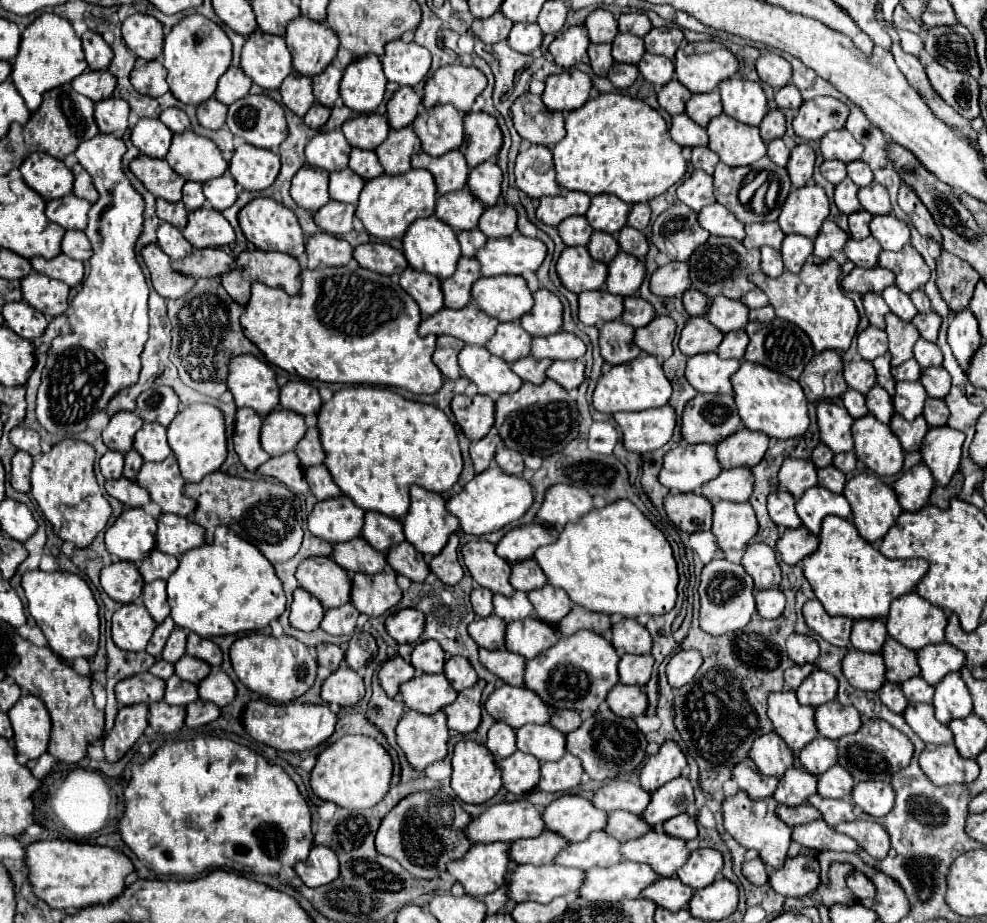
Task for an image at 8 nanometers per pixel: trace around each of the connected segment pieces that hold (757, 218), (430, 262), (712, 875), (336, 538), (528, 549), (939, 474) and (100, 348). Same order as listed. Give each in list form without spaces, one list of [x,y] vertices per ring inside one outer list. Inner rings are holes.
[[[719,162],[715,166],[715,196],[717,202],[723,204],[729,212],[735,214],[737,220],[741,220],[743,224],[755,224],[755,222],[773,222],[779,216],[781,210],[781,202],[775,204],[773,210],[769,210],[767,214],[755,214],[751,210],[745,210],[745,206],[741,206],[737,194],[741,190],[741,182],[743,178],[751,172],[751,166],[743,166],[743,168],[731,168],[723,162]]]
[[[431,216],[431,218],[421,218],[407,228],[403,236],[403,254],[413,270],[429,272],[439,280],[445,280],[455,272],[457,260],[461,258],[461,248],[459,248],[455,230],[449,228],[445,222],[437,220],[435,216]]]
[[[697,848],[691,852],[687,862],[677,870],[677,878],[691,886],[693,890],[701,890],[709,886],[723,868],[721,852],[713,848]]]
[[[343,494],[337,498],[327,498],[315,504],[311,514],[307,516],[307,528],[321,540],[329,544],[347,542],[359,536],[363,510]]]
[[[531,522],[531,524],[517,526],[517,528],[509,530],[501,538],[501,542],[495,546],[495,552],[511,564],[529,560],[529,558],[533,558],[537,548],[555,542],[557,536],[559,536],[559,532],[555,528]]]
[[[949,426],[927,430],[921,446],[921,458],[929,466],[937,486],[947,486],[951,476],[957,472],[963,440],[965,436]]]
[[[97,134],[79,144],[75,156],[79,164],[91,174],[93,184],[99,192],[99,202],[93,204],[89,212],[89,224],[85,234],[93,246],[91,256],[91,274],[81,284],[81,290],[71,300],[67,308],[67,318],[71,326],[71,334],[59,334],[47,352],[47,366],[43,368],[41,386],[37,392],[37,420],[39,424],[59,436],[59,438],[73,438],[75,434],[87,430],[87,420],[107,408],[109,400],[119,394],[121,390],[137,384],[141,372],[141,352],[147,342],[149,330],[149,316],[147,316],[147,296],[149,286],[141,272],[141,266],[135,258],[135,240],[141,234],[143,222],[143,208],[145,202],[141,194],[131,186],[127,176],[121,168],[121,158],[125,154],[125,144],[113,134]]]

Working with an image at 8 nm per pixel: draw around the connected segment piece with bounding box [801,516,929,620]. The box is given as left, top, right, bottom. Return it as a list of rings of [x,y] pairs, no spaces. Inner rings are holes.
[[[827,516],[819,532],[819,548],[801,560],[803,576],[811,584],[817,600],[831,616],[883,618],[889,612],[891,600],[913,592],[927,572],[927,562],[917,560],[891,560],[885,558],[867,540],[861,540],[849,520]]]

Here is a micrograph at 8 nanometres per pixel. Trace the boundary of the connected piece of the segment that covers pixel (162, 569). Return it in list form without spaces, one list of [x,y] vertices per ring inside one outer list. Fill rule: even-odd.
[[[153,550],[141,564],[139,572],[143,576],[145,582],[153,582],[153,580],[167,580],[175,570],[177,570],[179,562],[175,556],[163,554],[159,550]]]

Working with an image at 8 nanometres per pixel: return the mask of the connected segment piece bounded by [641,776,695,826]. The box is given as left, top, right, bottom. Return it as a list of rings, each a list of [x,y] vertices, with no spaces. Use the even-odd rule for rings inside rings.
[[[675,778],[661,788],[651,792],[651,802],[643,810],[641,818],[649,822],[649,826],[659,826],[677,814],[683,814],[687,806],[693,804],[693,788],[687,778]]]

